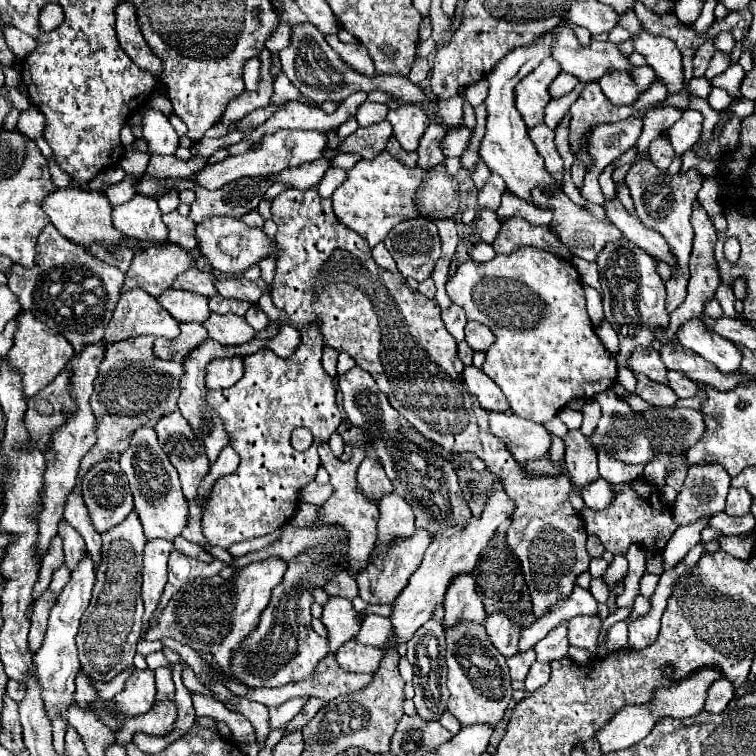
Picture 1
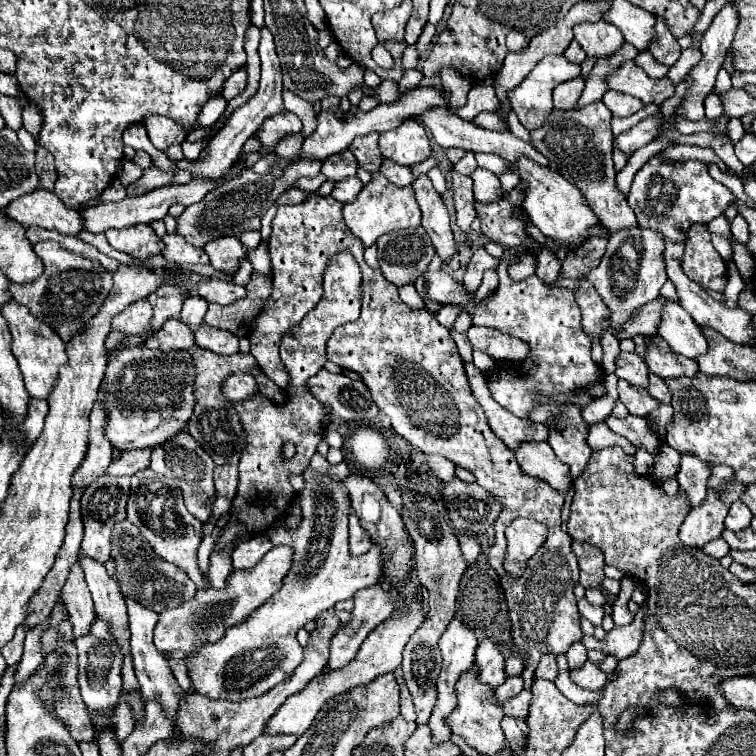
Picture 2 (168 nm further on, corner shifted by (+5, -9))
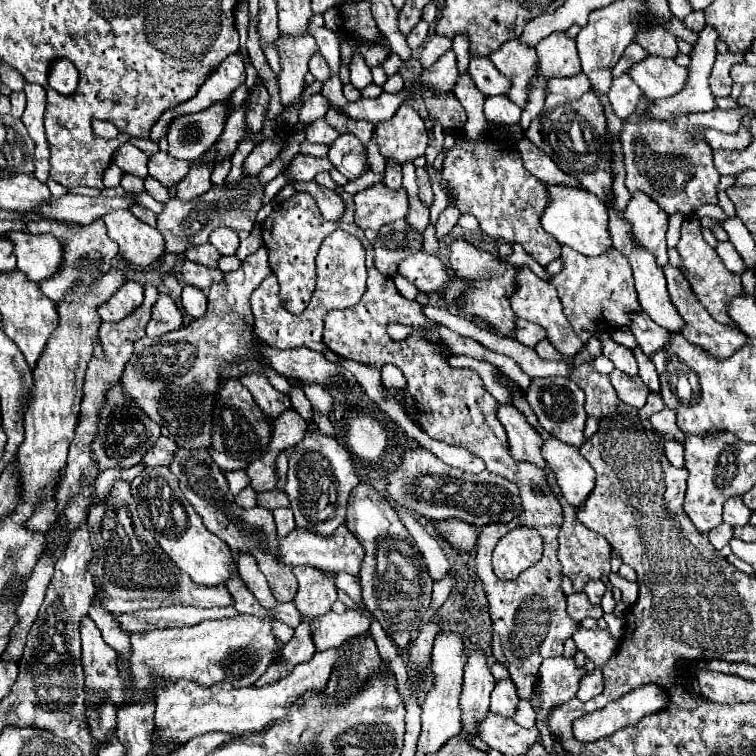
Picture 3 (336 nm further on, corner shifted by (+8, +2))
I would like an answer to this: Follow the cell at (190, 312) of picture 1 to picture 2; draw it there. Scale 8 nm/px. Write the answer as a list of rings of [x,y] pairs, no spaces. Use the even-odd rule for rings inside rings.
[[[190,296],[190,298],[184,300],[184,308],[182,308],[180,320],[194,330],[194,328],[198,328],[202,324],[202,318],[206,314],[206,308],[208,308],[208,304],[206,304],[204,298]]]

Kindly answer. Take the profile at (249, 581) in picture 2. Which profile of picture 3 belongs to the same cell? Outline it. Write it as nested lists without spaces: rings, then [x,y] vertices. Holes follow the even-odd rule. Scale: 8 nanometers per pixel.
[[[343,525],[337,529],[337,533],[329,539],[317,537],[315,533],[307,529],[293,529],[287,537],[279,537],[279,555],[277,559],[287,565],[287,567],[297,567],[297,565],[315,565],[319,569],[331,569],[331,571],[345,571],[351,575],[359,575],[359,565],[365,557],[365,549],[361,543],[353,537],[353,533]]]

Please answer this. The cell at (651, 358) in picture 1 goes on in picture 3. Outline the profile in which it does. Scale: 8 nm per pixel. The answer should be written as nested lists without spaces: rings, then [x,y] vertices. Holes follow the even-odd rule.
[[[605,339],[605,341],[603,341],[603,355],[605,355],[607,359],[611,359],[613,365],[615,365],[619,371],[623,371],[623,373],[627,373],[627,375],[631,375],[631,377],[635,377],[635,375],[639,373],[633,351],[627,349],[627,347],[623,347],[623,345],[619,345],[619,343],[615,343],[613,339]]]

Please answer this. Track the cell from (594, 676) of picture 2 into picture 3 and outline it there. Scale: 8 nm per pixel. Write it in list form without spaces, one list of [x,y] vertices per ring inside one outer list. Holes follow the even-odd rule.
[[[553,657],[553,659],[545,659],[541,663],[539,669],[539,689],[541,689],[541,699],[533,703],[537,711],[537,729],[543,735],[543,745],[551,751],[551,755],[555,755],[553,749],[553,739],[549,729],[545,729],[545,713],[559,703],[571,701],[579,689],[579,679],[581,679],[587,671],[585,667],[577,667],[575,659],[567,659],[567,657]]]

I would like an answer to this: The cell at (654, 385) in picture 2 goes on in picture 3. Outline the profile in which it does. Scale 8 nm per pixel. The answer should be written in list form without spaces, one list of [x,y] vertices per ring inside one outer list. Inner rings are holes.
[[[633,349],[635,359],[639,363],[639,377],[643,379],[643,383],[651,389],[651,391],[659,391],[659,375],[655,371],[655,365],[651,363],[649,357],[645,357],[645,353],[641,353],[641,349]]]

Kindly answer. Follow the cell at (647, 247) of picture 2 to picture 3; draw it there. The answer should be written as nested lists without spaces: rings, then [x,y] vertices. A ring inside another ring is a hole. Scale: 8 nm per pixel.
[[[633,193],[631,201],[625,207],[623,219],[631,225],[633,241],[645,251],[653,253],[659,267],[665,267],[669,263],[665,245],[667,213],[645,193]]]

